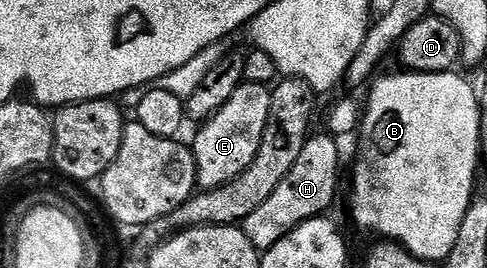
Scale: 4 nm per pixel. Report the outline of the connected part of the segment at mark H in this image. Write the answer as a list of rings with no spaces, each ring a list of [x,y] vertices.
[[[312,135],[306,140],[304,151],[300,151],[300,159],[296,159],[292,171],[284,175],[284,180],[278,184],[276,191],[272,191],[272,196],[242,221],[240,227],[244,235],[252,239],[252,247],[259,251],[270,249],[306,220],[330,213],[330,204],[338,193],[339,142],[333,136],[325,136]]]

